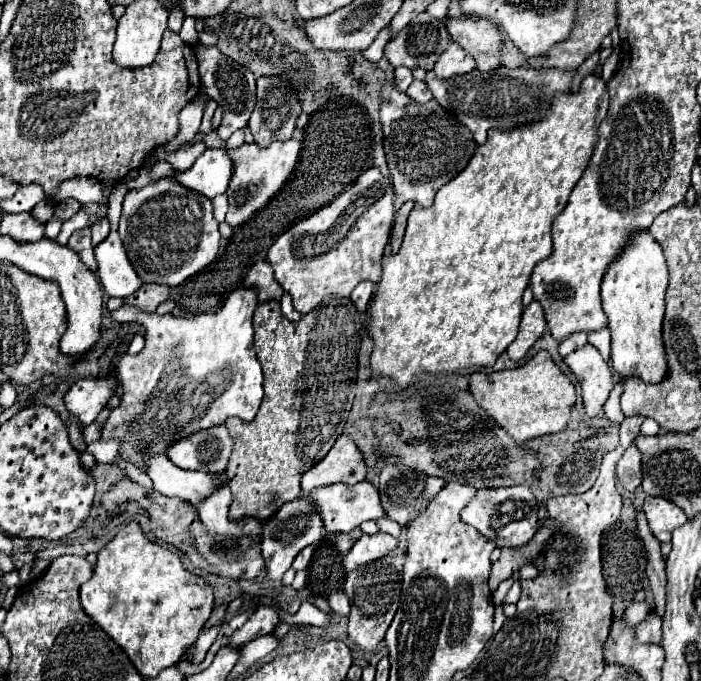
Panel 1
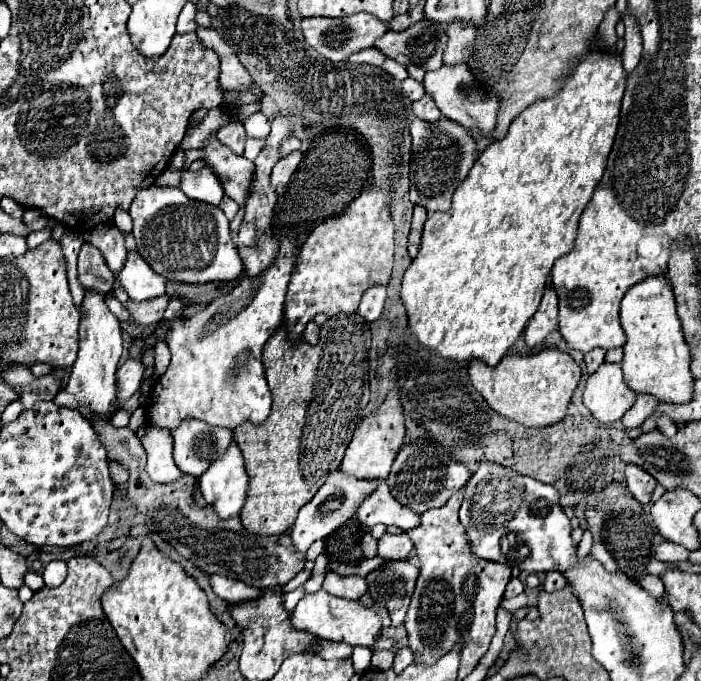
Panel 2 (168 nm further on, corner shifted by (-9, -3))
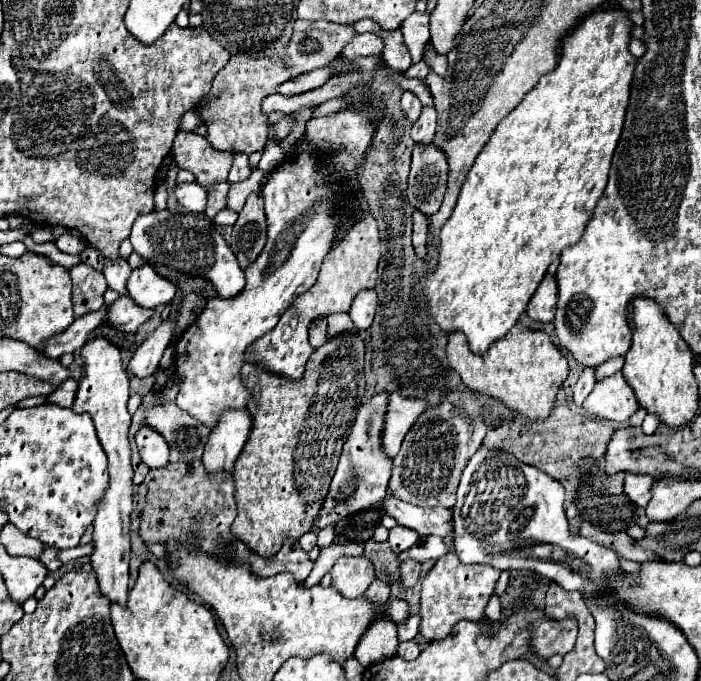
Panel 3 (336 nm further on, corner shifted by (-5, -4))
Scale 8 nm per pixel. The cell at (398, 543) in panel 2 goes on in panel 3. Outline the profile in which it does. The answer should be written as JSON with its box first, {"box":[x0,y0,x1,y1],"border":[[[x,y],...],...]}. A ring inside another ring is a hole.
{"box":[387,525,421,553],"border":[[[397,525],[397,527],[393,527],[393,529],[389,531],[387,543],[391,545],[391,551],[393,551],[393,553],[401,553],[401,551],[407,551],[409,547],[417,545],[417,543],[419,543],[417,539],[421,539],[421,537],[417,537],[417,533],[415,533],[413,529],[407,529],[407,527]]]}

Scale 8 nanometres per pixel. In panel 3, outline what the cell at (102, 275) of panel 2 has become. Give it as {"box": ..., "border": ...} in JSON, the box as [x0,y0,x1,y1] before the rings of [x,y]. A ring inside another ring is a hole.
{"box":[69,263,107,317],"border":[[[79,263],[69,269],[73,279],[73,311],[77,317],[83,313],[95,311],[103,305],[103,293],[107,289],[107,281],[101,271],[95,267],[89,267],[85,263]]]}

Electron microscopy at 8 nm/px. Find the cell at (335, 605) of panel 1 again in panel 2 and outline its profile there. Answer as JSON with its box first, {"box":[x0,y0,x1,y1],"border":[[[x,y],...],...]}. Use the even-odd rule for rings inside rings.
{"box":[323,572,367,600],"border":[[[327,572],[323,590],[337,598],[359,600],[367,592],[367,580],[359,576],[339,576],[335,572]]]}

